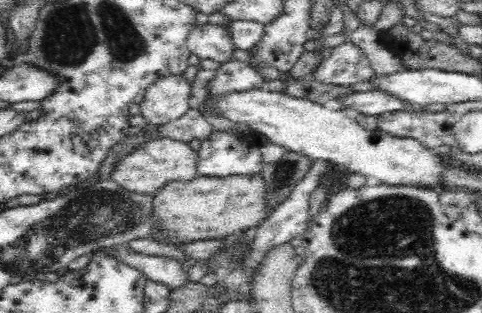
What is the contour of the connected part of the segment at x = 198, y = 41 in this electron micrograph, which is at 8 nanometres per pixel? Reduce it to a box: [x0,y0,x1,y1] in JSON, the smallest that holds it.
[186,24,234,64]

